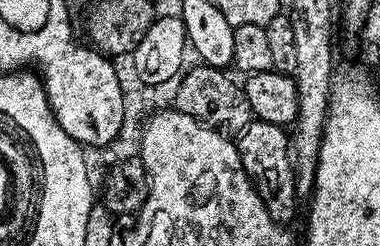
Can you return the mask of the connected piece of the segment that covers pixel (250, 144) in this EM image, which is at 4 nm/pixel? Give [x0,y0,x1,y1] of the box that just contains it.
[234,120,298,222]

